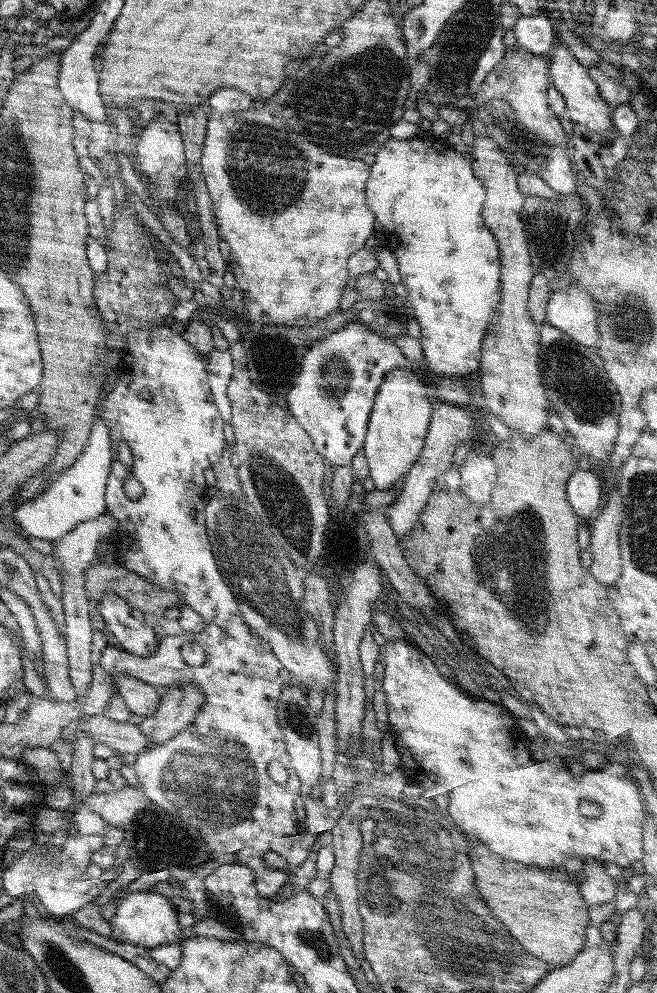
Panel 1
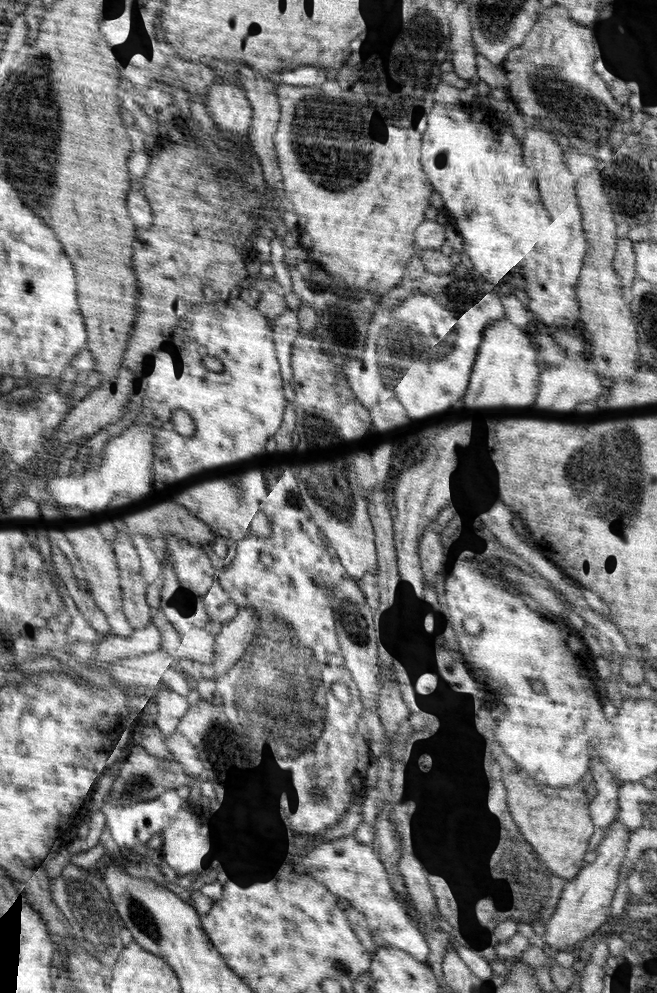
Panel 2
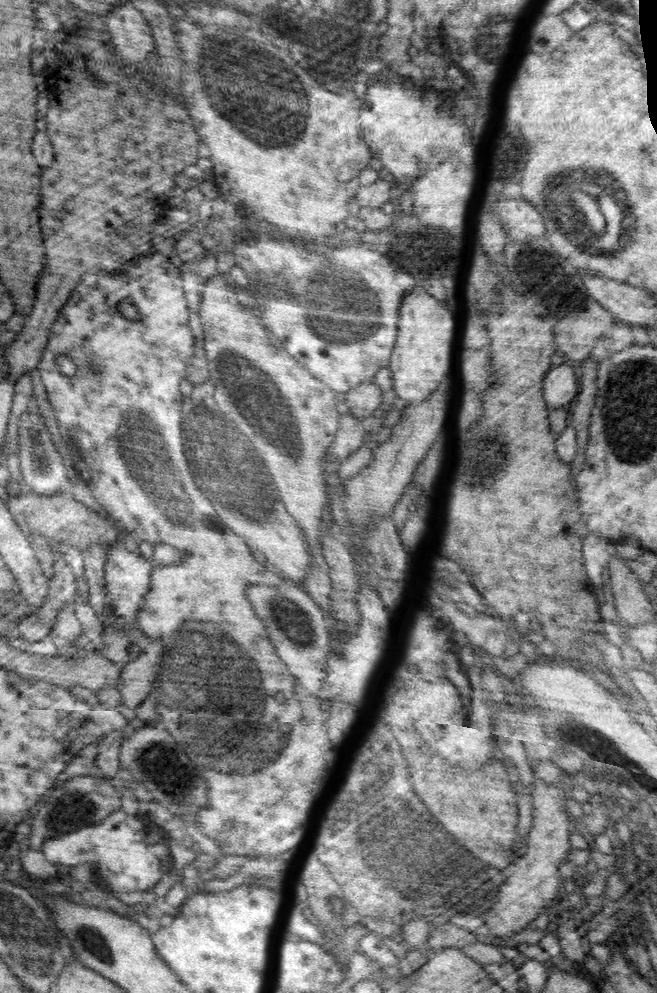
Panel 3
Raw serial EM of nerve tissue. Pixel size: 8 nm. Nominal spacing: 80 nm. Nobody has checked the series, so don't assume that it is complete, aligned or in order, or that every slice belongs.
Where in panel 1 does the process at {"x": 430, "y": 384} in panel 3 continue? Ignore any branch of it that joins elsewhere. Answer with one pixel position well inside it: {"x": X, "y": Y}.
{"x": 398, "y": 428}

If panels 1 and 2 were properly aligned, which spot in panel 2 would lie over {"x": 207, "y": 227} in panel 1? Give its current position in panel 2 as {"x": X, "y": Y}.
{"x": 279, "y": 201}

